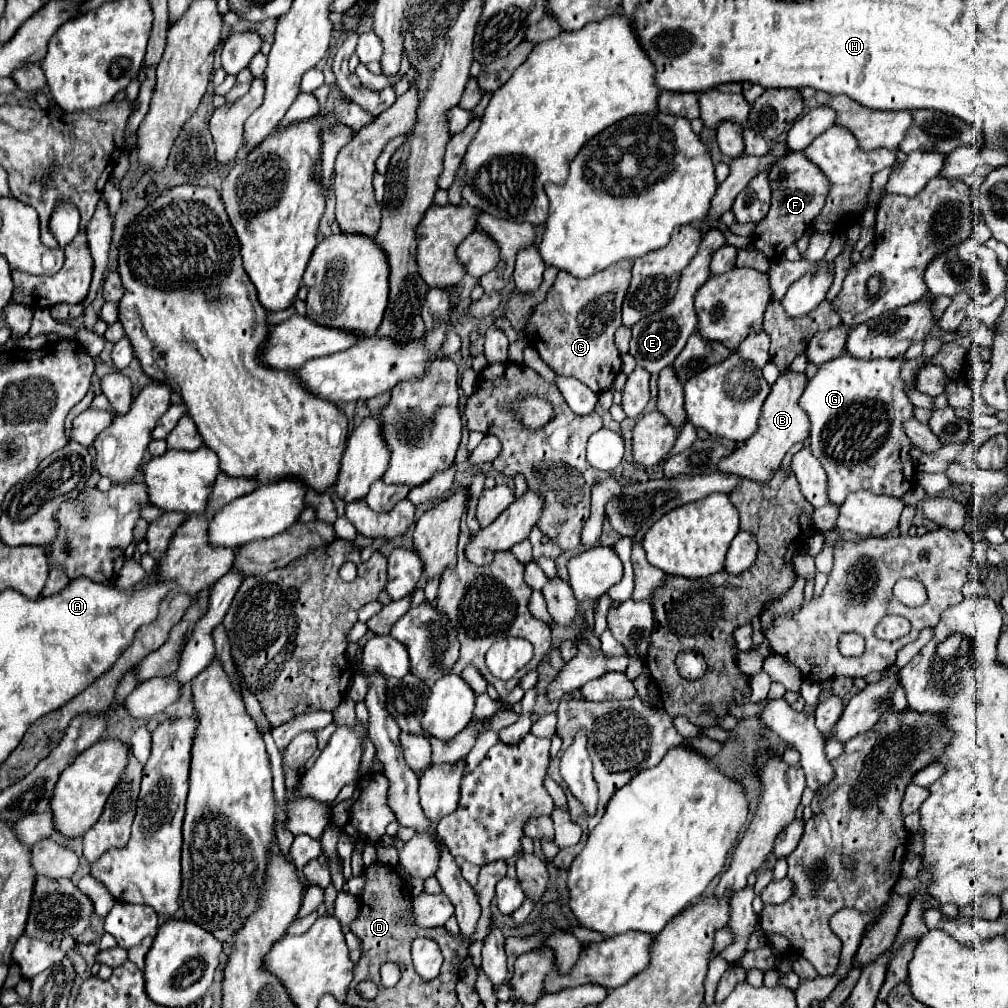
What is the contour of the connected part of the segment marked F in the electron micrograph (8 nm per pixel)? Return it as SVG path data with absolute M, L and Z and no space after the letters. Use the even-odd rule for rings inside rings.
M790 152L772 164L768 170L768 180L772 188L770 210L764 220L756 224L756 230L750 238L750 244L764 252L768 260L778 260L782 252L792 246L812 224L812 220L820 214L826 196L828 196L828 180L826 176L804 156L804 152Z

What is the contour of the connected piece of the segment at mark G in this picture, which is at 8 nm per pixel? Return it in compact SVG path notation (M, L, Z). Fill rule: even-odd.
M842 354L822 364L816 376L806 384L800 396L800 408L810 418L810 450L822 462L828 474L828 504L840 506L842 500L856 490L870 490L874 494L886 494L902 498L916 482L916 466L910 458L910 440L904 436L902 422L912 416L912 402L906 396L900 378L902 358L878 358L878 360L852 360Z

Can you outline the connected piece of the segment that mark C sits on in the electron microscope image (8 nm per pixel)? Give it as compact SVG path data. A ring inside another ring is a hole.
M624 260L582 280L558 272L546 300L532 310L524 328L526 342L538 350L540 358L554 372L576 376L596 394L606 392L622 368L620 352L614 346L614 332L622 324L620 306L630 284L630 270L632 264Z

